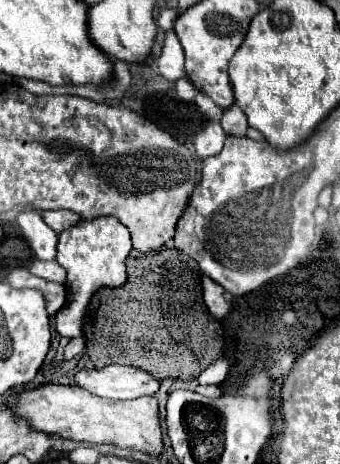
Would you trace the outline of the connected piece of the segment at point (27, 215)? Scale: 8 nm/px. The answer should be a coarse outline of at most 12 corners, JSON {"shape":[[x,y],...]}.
{"shape":[[37,211],[19,213],[17,223],[37,259],[53,261],[57,233]]}

